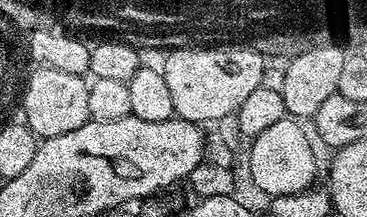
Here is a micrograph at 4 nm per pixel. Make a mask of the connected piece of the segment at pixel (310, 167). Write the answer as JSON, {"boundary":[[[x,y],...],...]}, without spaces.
{"boundary":[[[285,117],[278,120],[268,130],[262,131],[252,140],[250,155],[250,173],[256,189],[264,191],[271,198],[282,195],[300,193],[311,188],[315,184],[316,177],[316,153],[312,143],[304,131],[299,120]]]}

